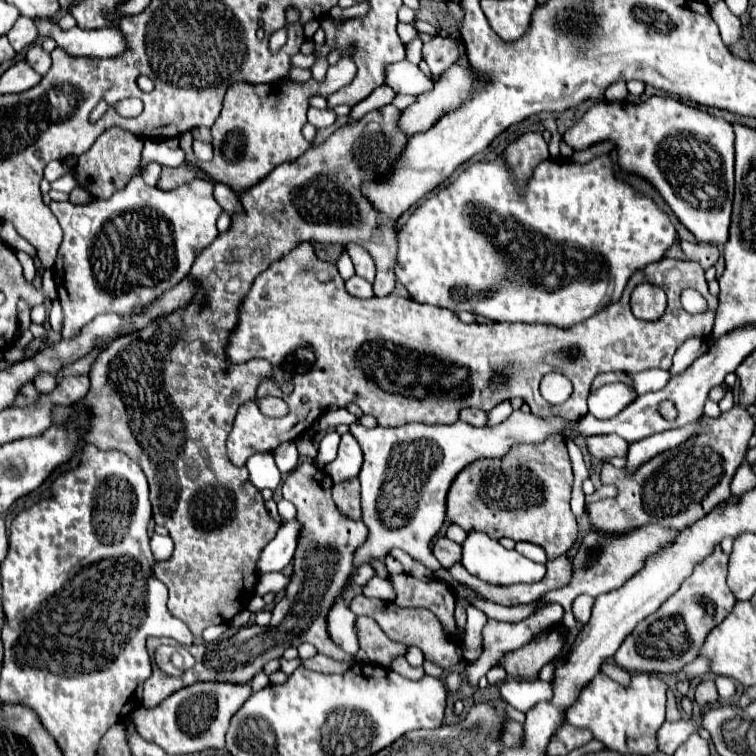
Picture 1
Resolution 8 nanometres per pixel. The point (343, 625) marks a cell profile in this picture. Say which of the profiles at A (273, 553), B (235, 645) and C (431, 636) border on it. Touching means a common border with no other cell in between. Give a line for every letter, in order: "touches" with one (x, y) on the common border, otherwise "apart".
A: apart
B: touches (331, 634)
C: touches (352, 610)

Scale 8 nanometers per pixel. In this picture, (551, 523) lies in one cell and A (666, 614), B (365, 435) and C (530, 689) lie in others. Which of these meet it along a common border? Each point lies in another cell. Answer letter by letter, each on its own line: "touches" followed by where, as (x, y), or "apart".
A: apart
B: touches (496, 459)
C: apart

